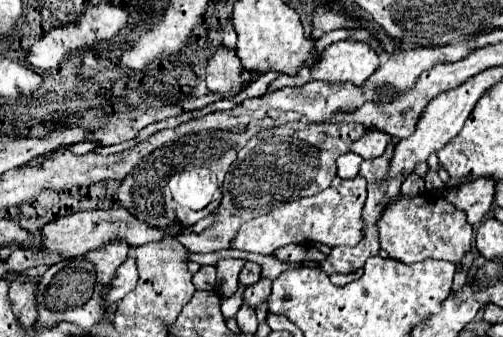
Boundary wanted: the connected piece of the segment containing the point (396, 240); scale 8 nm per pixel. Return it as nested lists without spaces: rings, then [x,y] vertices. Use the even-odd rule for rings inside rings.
[[[424,192],[416,198],[406,198],[400,194],[400,200],[384,212],[378,224],[380,246],[390,254],[390,258],[404,264],[422,262],[428,258],[448,260],[460,264],[462,258],[472,252],[472,226],[466,220],[466,212],[456,210],[446,202],[442,194]]]

